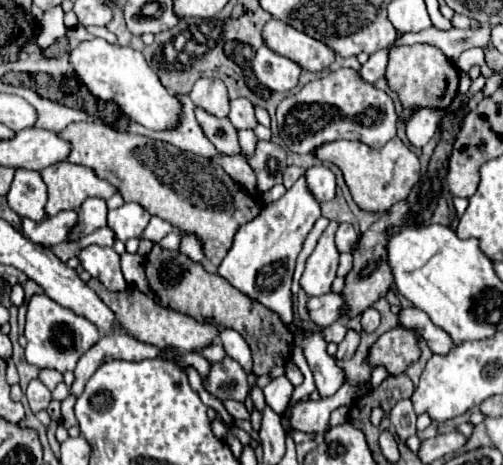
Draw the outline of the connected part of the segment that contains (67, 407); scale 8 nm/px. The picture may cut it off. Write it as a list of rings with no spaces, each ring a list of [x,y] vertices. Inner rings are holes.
[[[72,394],[62,402],[62,418],[60,418],[60,424],[64,428],[70,428],[70,426],[74,426],[78,422],[76,416],[74,416],[74,402],[76,402],[76,398]]]

